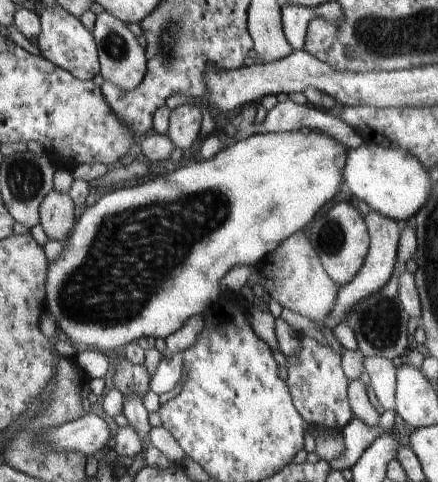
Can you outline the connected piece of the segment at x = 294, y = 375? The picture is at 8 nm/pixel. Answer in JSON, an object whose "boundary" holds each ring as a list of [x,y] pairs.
{"boundary":[[[300,336],[299,342],[300,351],[286,357],[288,379],[285,385],[289,387],[293,405],[310,426],[342,430],[353,420],[353,412],[348,400],[350,380],[343,373],[341,356],[309,336]]]}

